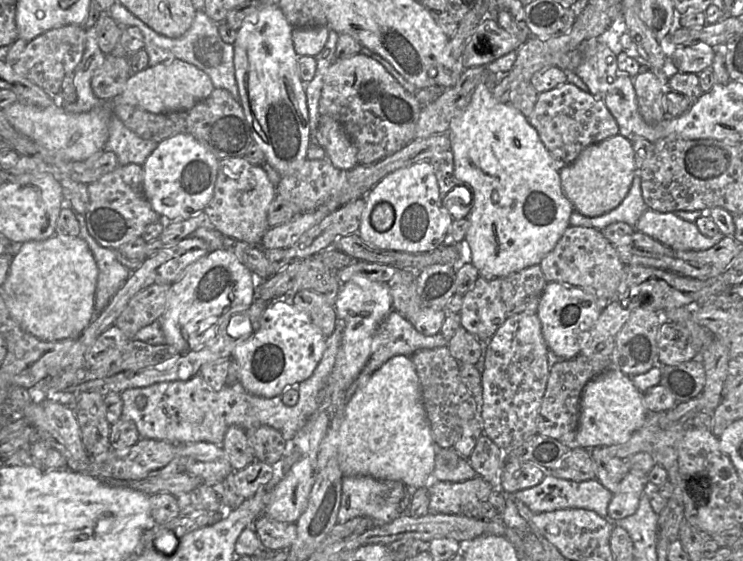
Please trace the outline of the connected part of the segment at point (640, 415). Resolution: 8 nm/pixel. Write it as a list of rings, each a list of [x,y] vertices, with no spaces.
[[[609,368],[591,379],[583,388],[579,404],[576,447],[591,449],[625,443],[643,426],[647,412],[643,405],[642,393],[634,386],[631,378],[619,369]]]

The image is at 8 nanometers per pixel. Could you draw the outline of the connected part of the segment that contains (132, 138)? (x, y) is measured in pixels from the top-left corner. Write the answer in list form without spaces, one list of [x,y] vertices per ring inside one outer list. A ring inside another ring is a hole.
[[[111,112],[109,117],[109,137],[104,150],[114,152],[119,165],[134,163],[143,166],[157,145],[158,143],[143,139],[131,131]]]

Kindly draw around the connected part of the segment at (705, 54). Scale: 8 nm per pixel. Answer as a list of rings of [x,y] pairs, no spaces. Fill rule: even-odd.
[[[698,42],[686,47],[666,48],[665,55],[671,59],[677,71],[698,74],[712,66],[715,49],[706,43]]]

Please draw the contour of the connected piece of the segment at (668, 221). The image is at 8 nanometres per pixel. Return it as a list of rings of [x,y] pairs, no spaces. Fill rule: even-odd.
[[[650,208],[638,219],[634,231],[680,251],[707,250],[725,236],[719,231],[714,237],[707,237],[698,230],[694,222],[683,220],[672,212],[661,213]]]

